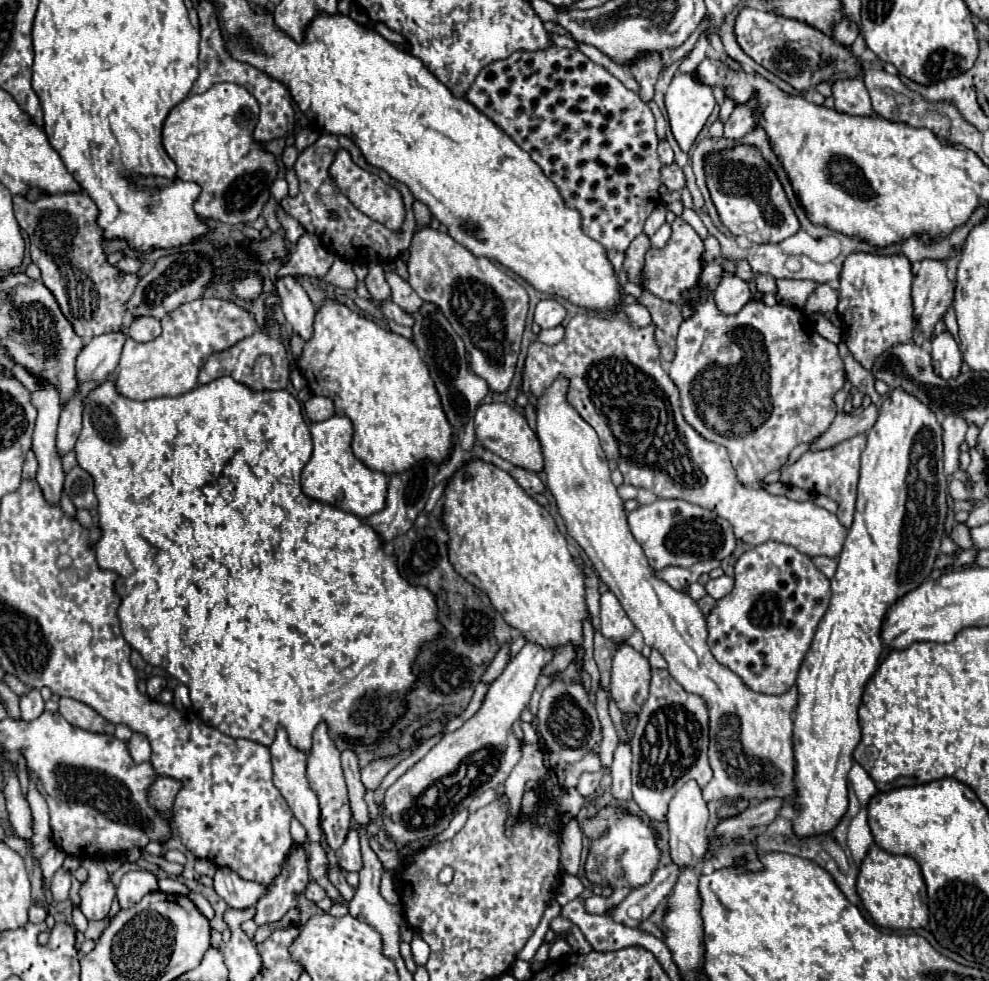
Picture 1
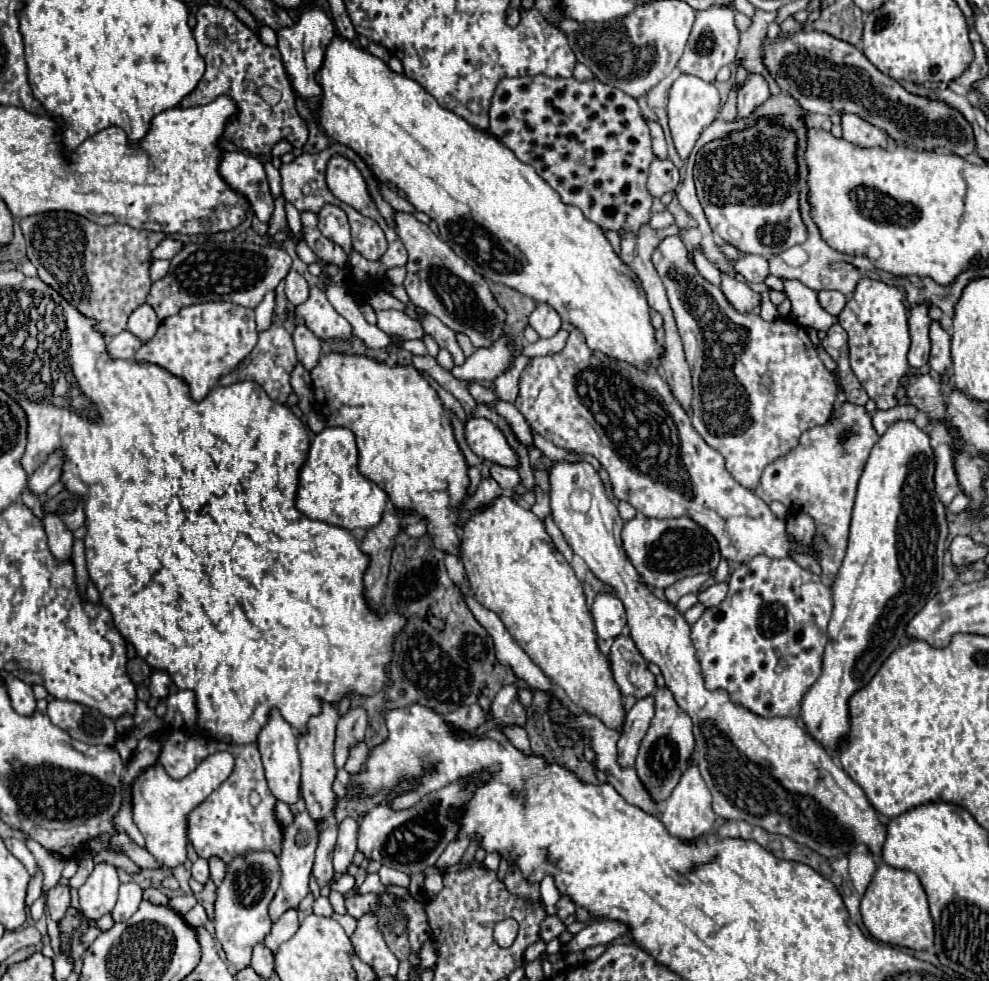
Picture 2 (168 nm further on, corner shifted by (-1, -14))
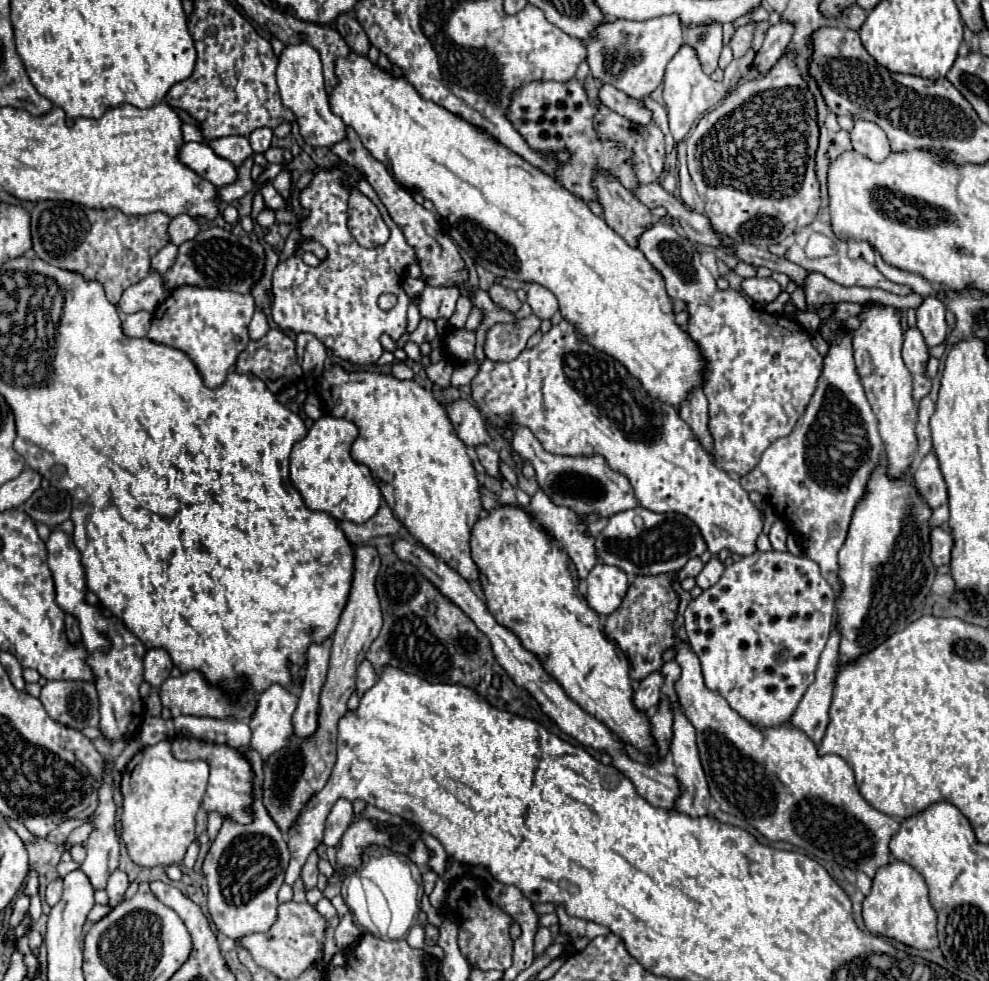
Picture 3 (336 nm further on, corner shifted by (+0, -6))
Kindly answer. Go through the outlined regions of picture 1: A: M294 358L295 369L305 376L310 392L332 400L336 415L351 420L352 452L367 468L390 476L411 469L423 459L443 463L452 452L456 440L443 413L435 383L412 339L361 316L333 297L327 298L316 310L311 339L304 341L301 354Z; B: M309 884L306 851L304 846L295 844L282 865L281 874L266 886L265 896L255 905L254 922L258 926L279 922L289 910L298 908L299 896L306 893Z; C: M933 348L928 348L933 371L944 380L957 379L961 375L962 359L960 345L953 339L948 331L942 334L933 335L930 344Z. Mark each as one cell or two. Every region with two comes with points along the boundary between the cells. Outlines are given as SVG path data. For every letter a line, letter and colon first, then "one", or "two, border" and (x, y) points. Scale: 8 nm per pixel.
A: one
B: one
C: one

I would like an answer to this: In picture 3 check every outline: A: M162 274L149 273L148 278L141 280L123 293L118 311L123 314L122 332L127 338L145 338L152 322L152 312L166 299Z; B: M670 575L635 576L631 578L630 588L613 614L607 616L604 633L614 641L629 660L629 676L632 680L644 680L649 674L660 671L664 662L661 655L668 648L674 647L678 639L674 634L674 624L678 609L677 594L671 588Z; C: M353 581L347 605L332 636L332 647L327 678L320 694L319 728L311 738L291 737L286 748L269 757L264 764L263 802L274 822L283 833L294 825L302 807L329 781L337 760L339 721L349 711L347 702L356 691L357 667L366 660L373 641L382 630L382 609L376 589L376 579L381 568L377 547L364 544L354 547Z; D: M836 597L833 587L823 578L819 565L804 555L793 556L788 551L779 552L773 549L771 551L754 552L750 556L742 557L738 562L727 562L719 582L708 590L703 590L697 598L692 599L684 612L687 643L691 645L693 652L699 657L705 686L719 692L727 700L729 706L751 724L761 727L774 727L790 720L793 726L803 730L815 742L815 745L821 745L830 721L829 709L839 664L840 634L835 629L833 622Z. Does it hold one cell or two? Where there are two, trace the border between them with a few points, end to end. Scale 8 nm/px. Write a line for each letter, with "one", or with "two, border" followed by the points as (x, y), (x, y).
A: two, border (151, 313), (141, 310), (123, 315)
B: one
C: one
D: two, border (834, 627), (830, 631), (826, 644), (820, 653), (813, 680), (806, 688), (790, 719)

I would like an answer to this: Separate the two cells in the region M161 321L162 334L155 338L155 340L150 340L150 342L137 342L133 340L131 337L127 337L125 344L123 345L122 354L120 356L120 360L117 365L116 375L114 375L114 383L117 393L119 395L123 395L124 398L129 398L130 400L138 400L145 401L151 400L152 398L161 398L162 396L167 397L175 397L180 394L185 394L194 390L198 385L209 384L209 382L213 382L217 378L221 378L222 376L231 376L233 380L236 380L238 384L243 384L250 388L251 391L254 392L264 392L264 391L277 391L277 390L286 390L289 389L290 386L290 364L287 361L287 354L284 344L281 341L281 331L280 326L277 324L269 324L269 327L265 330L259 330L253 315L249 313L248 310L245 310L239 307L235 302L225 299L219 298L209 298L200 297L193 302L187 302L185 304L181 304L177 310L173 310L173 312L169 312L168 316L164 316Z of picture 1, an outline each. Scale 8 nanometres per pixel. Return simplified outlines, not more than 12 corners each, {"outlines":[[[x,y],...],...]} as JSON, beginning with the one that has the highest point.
{"outlines":[[[200,297],[127,337],[117,393],[175,397],[214,352],[258,331],[235,302]],[[280,326],[214,352],[198,385],[231,376],[254,392],[286,390]]]}

